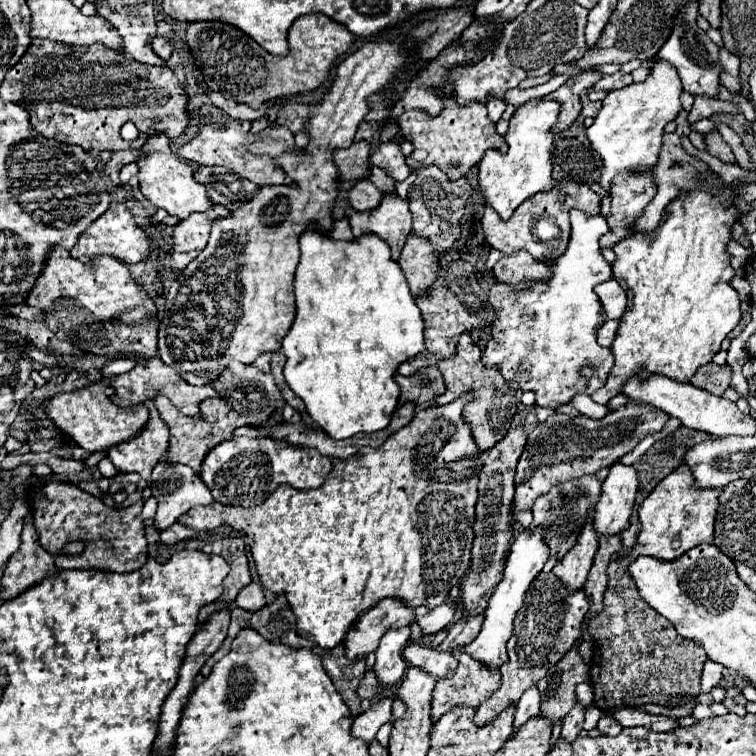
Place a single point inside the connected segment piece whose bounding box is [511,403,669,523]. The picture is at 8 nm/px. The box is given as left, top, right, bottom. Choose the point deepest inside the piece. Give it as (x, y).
(562, 448)

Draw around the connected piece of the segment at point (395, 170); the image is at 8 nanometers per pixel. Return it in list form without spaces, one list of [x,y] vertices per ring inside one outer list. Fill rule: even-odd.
[[[379,143],[371,153],[371,165],[381,167],[395,181],[403,181],[409,175],[409,167],[405,163],[405,155],[399,149],[399,143]]]

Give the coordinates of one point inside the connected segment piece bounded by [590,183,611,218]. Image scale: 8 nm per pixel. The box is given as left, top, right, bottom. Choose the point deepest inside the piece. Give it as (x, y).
(606, 199)

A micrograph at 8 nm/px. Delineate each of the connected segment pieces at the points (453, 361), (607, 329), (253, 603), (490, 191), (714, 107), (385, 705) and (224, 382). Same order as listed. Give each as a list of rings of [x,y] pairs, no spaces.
[[[463,331],[457,339],[457,351],[451,359],[439,361],[437,367],[443,373],[443,381],[447,391],[443,395],[439,395],[435,399],[435,403],[445,405],[447,401],[453,401],[455,397],[459,397],[463,391],[473,389],[475,399],[467,405],[463,419],[471,425],[473,435],[475,435],[475,443],[479,445],[481,451],[491,449],[491,445],[495,445],[495,441],[499,441],[499,437],[503,437],[503,433],[507,433],[507,429],[511,427],[511,417],[517,411],[517,403],[521,401],[521,389],[517,385],[511,385],[509,381],[503,381],[499,369],[495,367],[487,367],[481,361],[481,349],[479,345],[473,343],[469,331]]]
[[[617,319],[607,321],[607,323],[599,329],[599,333],[597,333],[597,341],[599,341],[601,345],[605,345],[605,347],[611,347],[611,343],[613,343],[613,339],[615,339],[617,325],[619,325],[619,321],[617,321]]]
[[[251,581],[247,587],[243,587],[235,599],[235,605],[245,611],[257,611],[265,605],[265,595],[259,583]]]
[[[529,99],[519,105],[509,119],[509,131],[505,133],[505,141],[509,145],[507,153],[499,149],[489,149],[479,163],[479,185],[485,197],[485,203],[493,207],[503,219],[511,217],[511,213],[531,195],[541,189],[553,189],[551,177],[551,145],[553,145],[553,125],[559,121],[561,105],[555,99]]]
[[[695,95],[693,109],[689,111],[689,123],[697,121],[697,119],[705,119],[711,117],[715,113],[739,113],[739,109],[729,103],[729,101],[721,101],[717,97],[707,97],[707,95]]]
[[[383,697],[379,699],[377,703],[373,703],[365,713],[357,715],[353,719],[353,725],[351,725],[351,735],[355,739],[361,739],[365,741],[367,745],[375,739],[379,727],[387,721],[391,721],[391,707],[393,707],[393,697]]]
[[[261,353],[257,357],[257,363],[245,365],[245,363],[231,363],[227,369],[211,381],[211,387],[219,393],[219,397],[205,399],[199,405],[201,417],[187,417],[175,405],[163,395],[155,395],[155,405],[165,423],[169,425],[169,455],[167,461],[171,463],[185,463],[195,469],[199,475],[199,461],[203,461],[203,453],[211,449],[211,445],[217,445],[219,441],[231,439],[231,431],[241,425],[271,425],[281,421],[281,409],[285,405],[285,399],[281,397],[279,387],[273,381],[273,375],[269,371],[271,357],[269,353]]]

